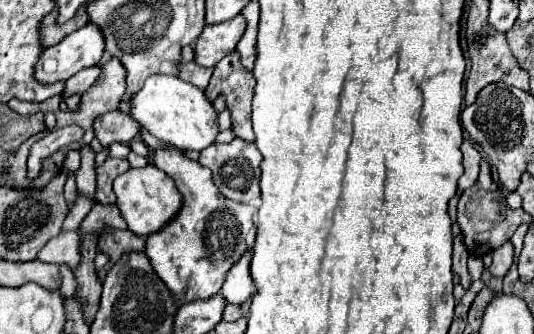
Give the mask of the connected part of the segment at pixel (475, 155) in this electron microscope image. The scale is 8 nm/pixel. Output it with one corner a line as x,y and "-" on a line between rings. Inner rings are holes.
465,140
463,146
461,146
461,150
463,150
463,166
465,166
465,172
459,178
459,190
467,190
477,180
481,154
479,154
479,150
475,148
475,144
471,140

